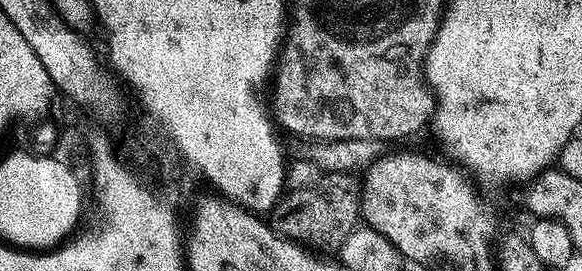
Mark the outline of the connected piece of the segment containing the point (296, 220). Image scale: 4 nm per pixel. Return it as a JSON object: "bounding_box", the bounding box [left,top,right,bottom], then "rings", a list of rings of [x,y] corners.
{"bounding_box":[268,172,363,254],"rings":[[[327,172],[314,185],[287,191],[274,205],[268,220],[274,231],[287,240],[304,242],[305,247],[311,250],[330,254],[342,245],[344,238],[348,238],[354,228],[359,227],[363,191],[357,175]]]}

